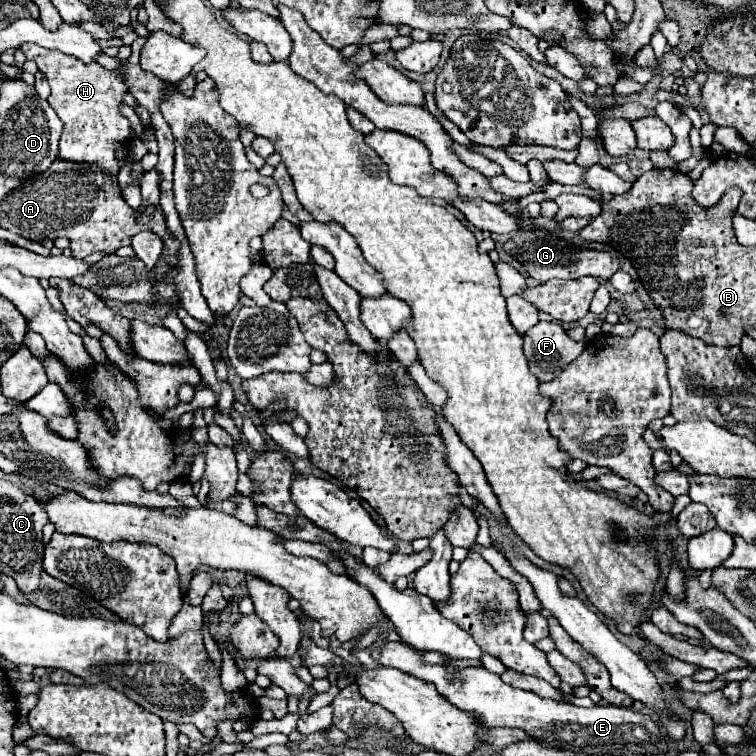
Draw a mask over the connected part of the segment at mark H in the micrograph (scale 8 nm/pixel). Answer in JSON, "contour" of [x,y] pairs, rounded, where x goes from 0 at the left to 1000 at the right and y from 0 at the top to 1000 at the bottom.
{"contour":[[[32,58],[26,66],[37,79],[50,85],[50,93],[58,95],[66,111],[69,124],[63,127],[63,138],[74,146],[85,164],[79,180],[79,209],[130,217],[135,225],[156,230],[159,222],[151,209],[151,198],[172,185],[172,161],[156,146],[164,124],[169,124],[167,111],[127,82],[108,85],[108,79],[98,74],[87,74],[77,66],[61,66],[50,58]]]}

